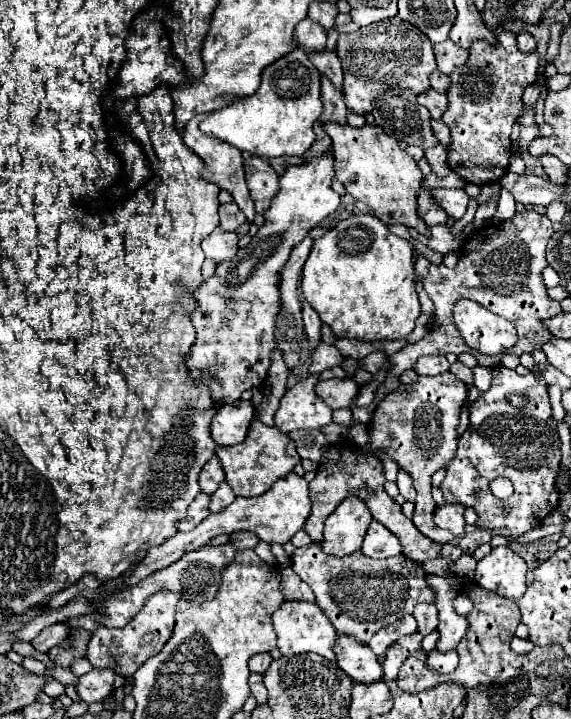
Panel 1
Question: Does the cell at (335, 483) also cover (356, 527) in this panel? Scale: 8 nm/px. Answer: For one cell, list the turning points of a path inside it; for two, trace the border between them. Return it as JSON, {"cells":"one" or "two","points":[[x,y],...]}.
{"cells":"two","points":[[321,543],[324,540],[324,527],[328,515],[333,513],[334,509],[339,507],[346,497],[360,497],[368,506],[373,519]]}

